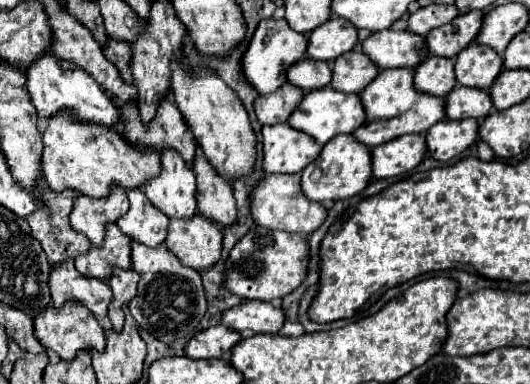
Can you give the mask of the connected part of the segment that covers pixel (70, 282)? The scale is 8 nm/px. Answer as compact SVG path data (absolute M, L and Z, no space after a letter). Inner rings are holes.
M71 258L59 264L51 264L49 288L51 288L51 302L55 306L61 306L61 302L71 298L87 306L97 318L107 314L107 306L111 302L109 284L101 282L99 278L79 274Z

